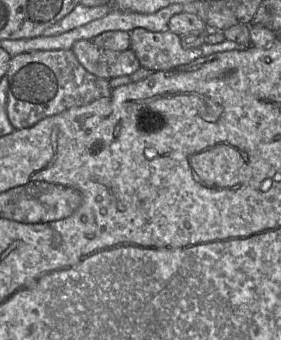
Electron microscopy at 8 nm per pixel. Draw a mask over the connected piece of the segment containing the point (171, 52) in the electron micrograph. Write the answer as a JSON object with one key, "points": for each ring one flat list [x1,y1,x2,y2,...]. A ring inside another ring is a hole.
{"points":[[135,28,130,32,130,41,140,66,153,72,171,70,203,56,200,47,184,49,180,36,169,30,151,32]]}

